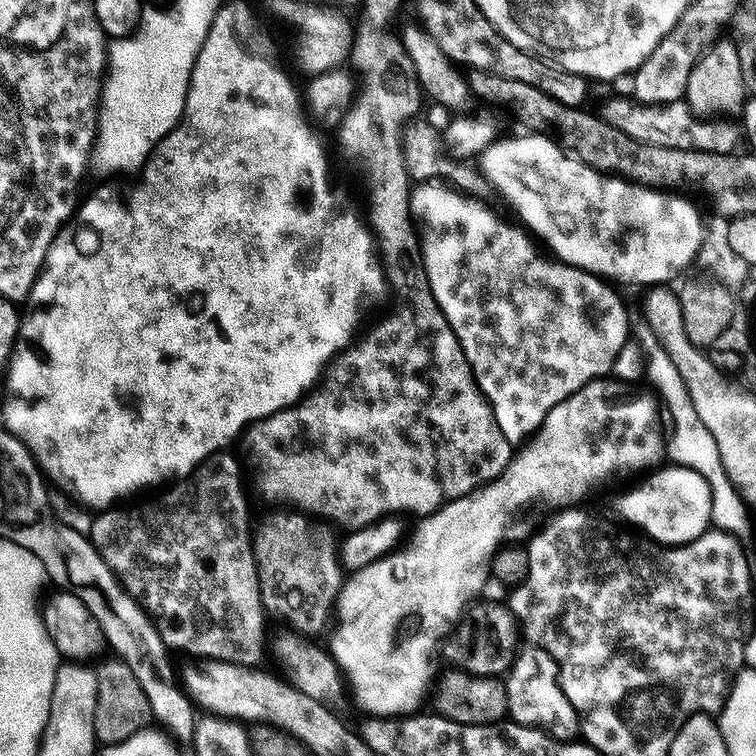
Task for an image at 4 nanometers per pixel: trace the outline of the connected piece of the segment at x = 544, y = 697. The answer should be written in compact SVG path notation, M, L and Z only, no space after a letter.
M536 646L532 656L517 655L507 677L507 715L517 724L544 729L548 735L561 742L573 739L578 732L578 717L574 706L566 698L560 685L560 670L554 658L542 646Z

